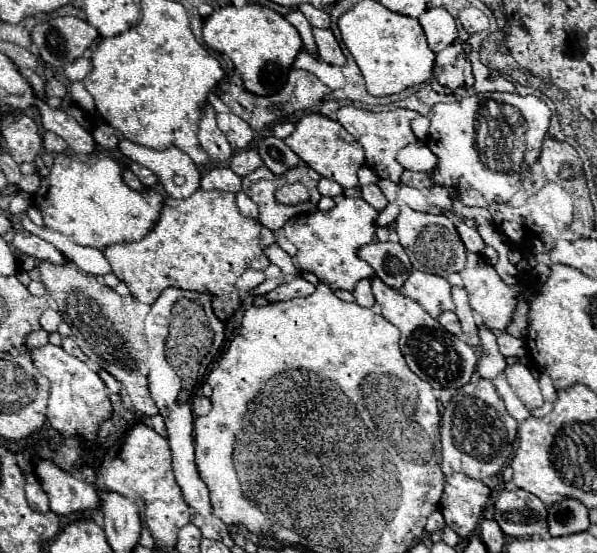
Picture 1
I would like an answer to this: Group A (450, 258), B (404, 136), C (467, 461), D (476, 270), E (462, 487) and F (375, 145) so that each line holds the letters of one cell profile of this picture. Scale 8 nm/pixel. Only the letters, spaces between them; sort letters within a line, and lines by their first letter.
A
B F
C
D
E

